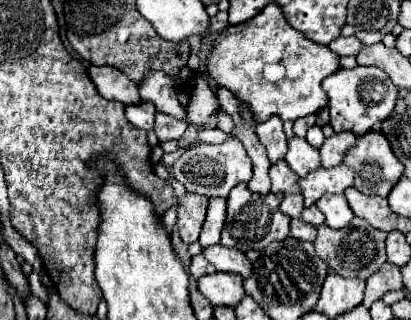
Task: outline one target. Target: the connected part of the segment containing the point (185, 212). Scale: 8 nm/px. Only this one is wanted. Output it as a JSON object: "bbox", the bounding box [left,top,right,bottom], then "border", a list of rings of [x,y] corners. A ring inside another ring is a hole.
{"bbox":[155,165,207,245],"border":[[[163,165],[155,167],[155,173],[161,175],[161,179],[169,181],[179,203],[177,203],[177,227],[179,227],[179,235],[183,239],[183,243],[191,245],[199,239],[203,221],[205,221],[205,211],[207,211],[207,197],[203,195],[195,195],[189,193],[183,185],[179,185],[179,181],[175,181]]]}

